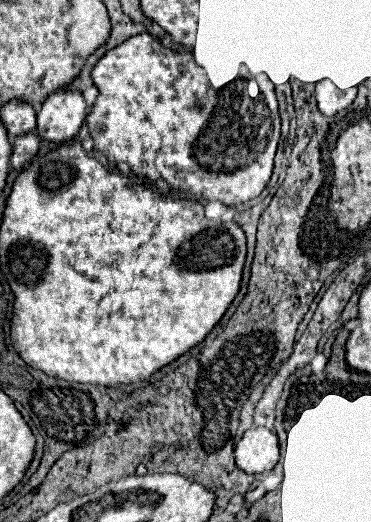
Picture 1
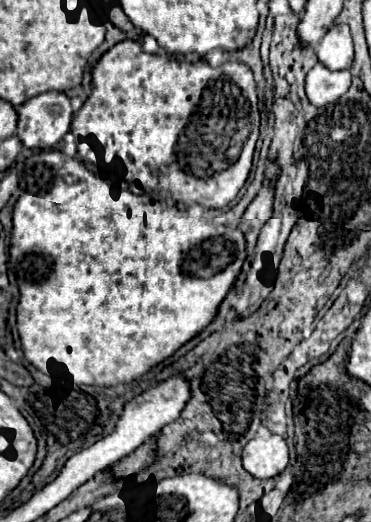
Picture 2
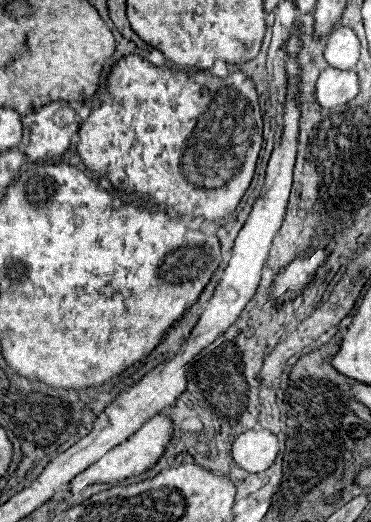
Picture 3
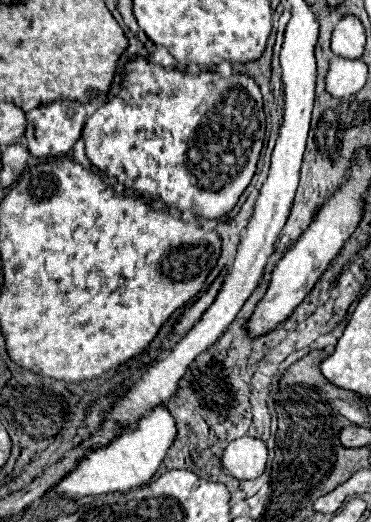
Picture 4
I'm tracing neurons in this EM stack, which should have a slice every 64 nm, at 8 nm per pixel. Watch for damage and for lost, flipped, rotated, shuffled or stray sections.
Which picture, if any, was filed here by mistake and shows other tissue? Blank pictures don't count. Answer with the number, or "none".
none

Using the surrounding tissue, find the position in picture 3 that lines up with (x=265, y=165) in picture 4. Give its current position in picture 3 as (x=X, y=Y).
(x=259, y=171)

